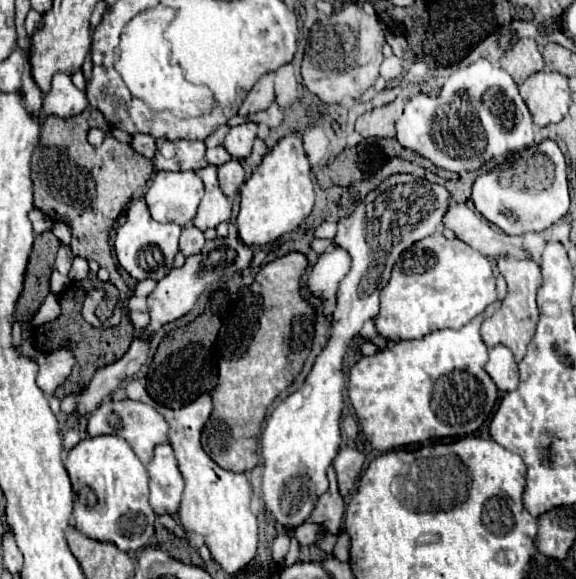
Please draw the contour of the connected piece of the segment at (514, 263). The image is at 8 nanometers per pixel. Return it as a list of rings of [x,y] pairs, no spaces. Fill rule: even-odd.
[[[498,258],[498,270],[504,276],[508,284],[508,294],[500,306],[490,318],[482,322],[480,334],[482,340],[488,348],[502,344],[512,350],[516,362],[522,360],[526,354],[526,346],[530,344],[536,324],[538,324],[538,308],[536,308],[536,292],[542,284],[542,274],[540,274],[540,265],[534,260],[512,260],[512,258]]]

